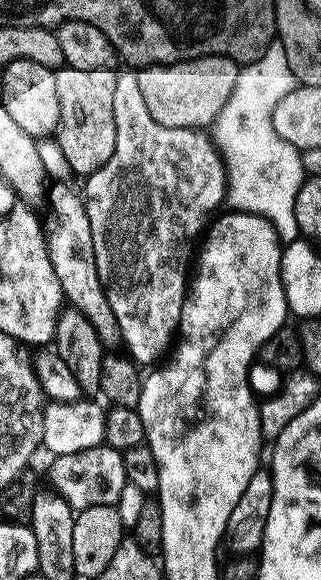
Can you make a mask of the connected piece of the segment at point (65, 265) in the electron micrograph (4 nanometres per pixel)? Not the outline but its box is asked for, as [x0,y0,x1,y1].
[46,180,123,347]

